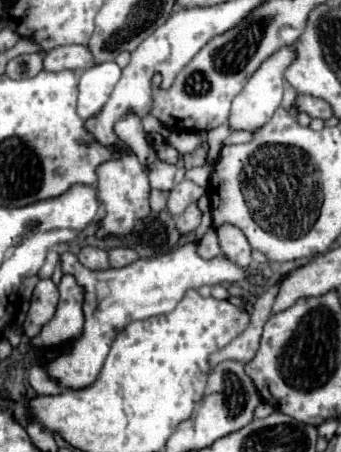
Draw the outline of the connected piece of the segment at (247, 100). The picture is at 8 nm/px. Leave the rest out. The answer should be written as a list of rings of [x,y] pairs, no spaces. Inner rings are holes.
[[[282,48],[276,54],[272,54],[266,62],[262,62],[262,66],[252,74],[248,84],[242,88],[242,92],[232,102],[232,110],[230,110],[230,116],[228,116],[230,130],[258,130],[258,126],[264,126],[274,116],[274,110],[282,102],[284,70],[288,68],[288,64],[292,60],[294,60],[294,50]]]

